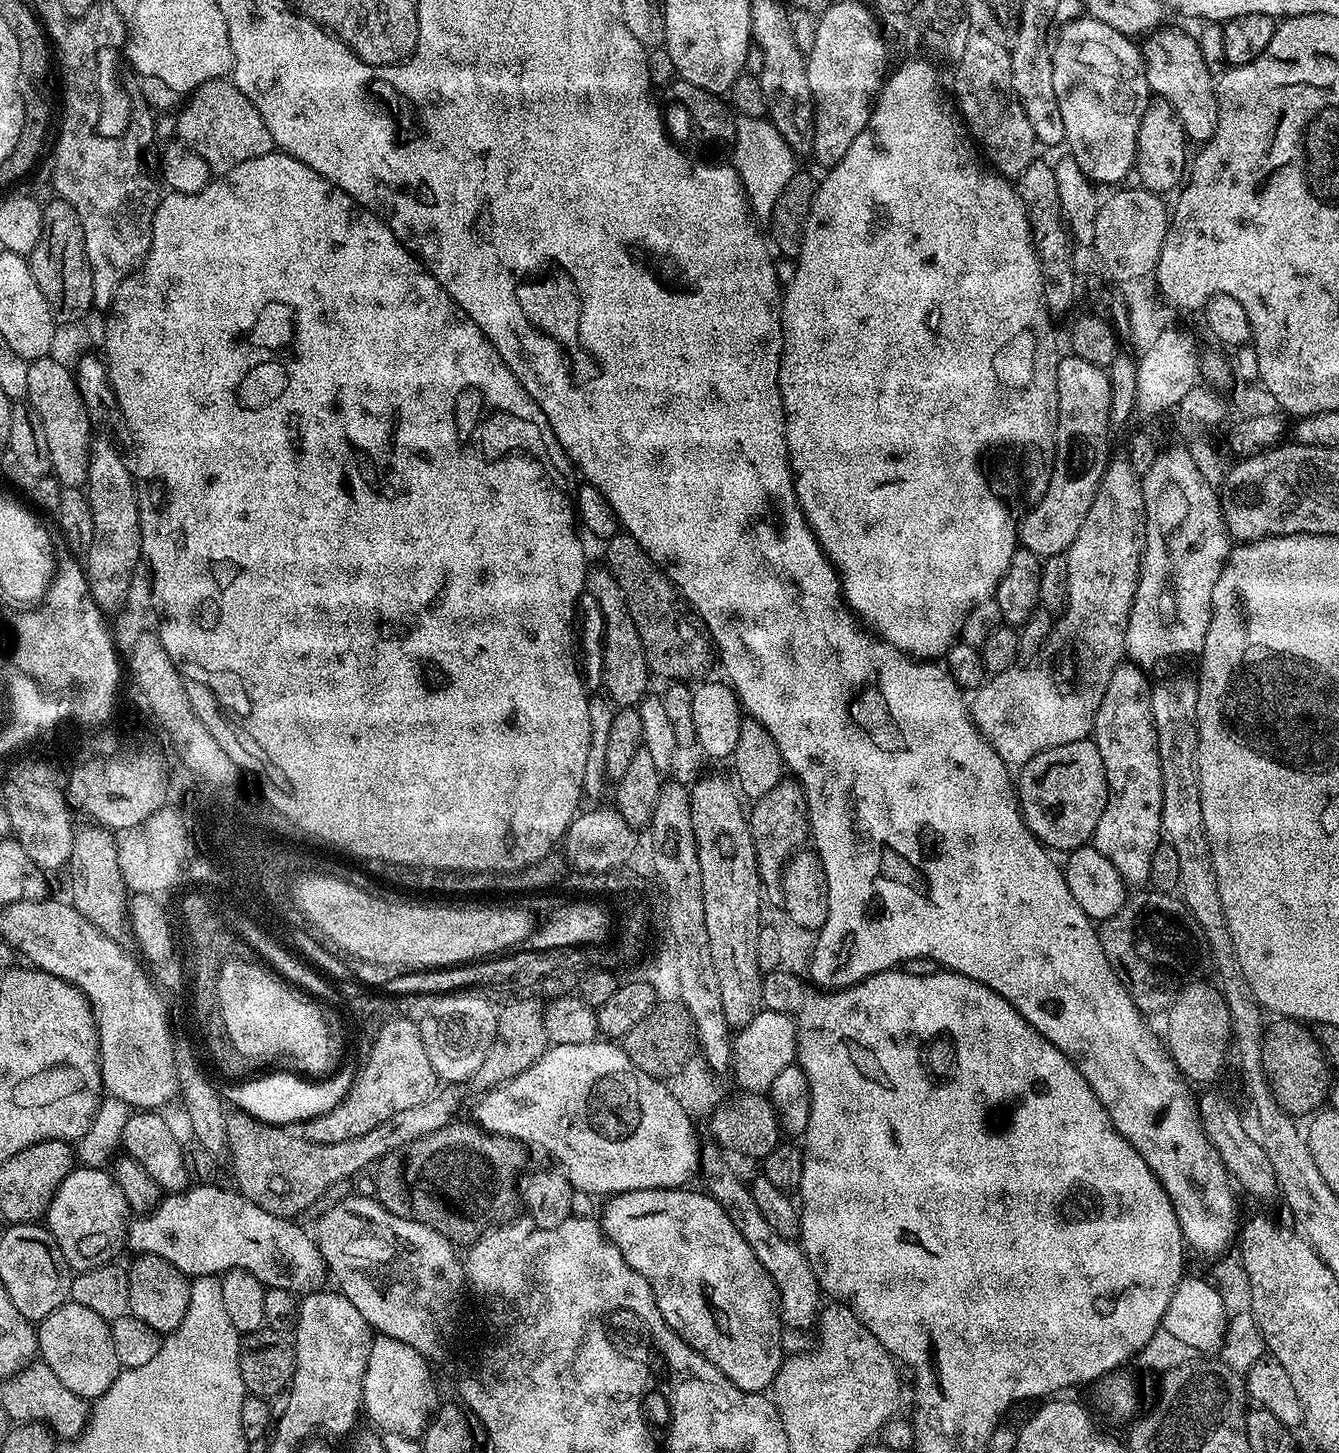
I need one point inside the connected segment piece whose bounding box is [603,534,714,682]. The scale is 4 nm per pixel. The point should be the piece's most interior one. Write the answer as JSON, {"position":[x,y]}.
{"position":[677,646]}

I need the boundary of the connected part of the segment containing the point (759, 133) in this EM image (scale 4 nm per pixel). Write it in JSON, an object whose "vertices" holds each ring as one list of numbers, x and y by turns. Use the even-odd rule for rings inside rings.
{"vertices":[[767,118,763,120,737,119,734,147,736,149,732,152,733,161,731,160,731,163,738,174,740,185,744,188,744,195,748,197,748,206,757,221,767,222,772,217,774,202,778,202,782,190,786,190,786,182,790,182,790,178,796,175,798,171,798,165,796,165,798,164,798,157,792,153,790,146,786,146,782,134,778,134,778,130,772,124,772,121]]}

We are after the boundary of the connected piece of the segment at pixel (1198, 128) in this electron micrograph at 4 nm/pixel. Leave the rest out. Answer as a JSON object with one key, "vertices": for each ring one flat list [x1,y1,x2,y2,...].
{"vertices":[[1168,27,1151,33,1143,41,1142,55,1148,86,1159,99,1170,102,1189,141,1206,142,1218,126,1218,98,1214,77,1202,58,1199,39,1195,35,1187,36,1184,32,1175,32]]}

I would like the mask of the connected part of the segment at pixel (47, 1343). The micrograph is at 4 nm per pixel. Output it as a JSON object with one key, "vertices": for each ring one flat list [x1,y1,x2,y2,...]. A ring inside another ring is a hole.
{"vertices":[[71,1302,58,1306,45,1318,39,1321,36,1330,39,1359,54,1374,58,1374,63,1382,74,1394,84,1400,92,1402,116,1381,122,1369,118,1362,118,1354,114,1354,114,1338,109,1321,98,1318,94,1310,87,1306]]}

